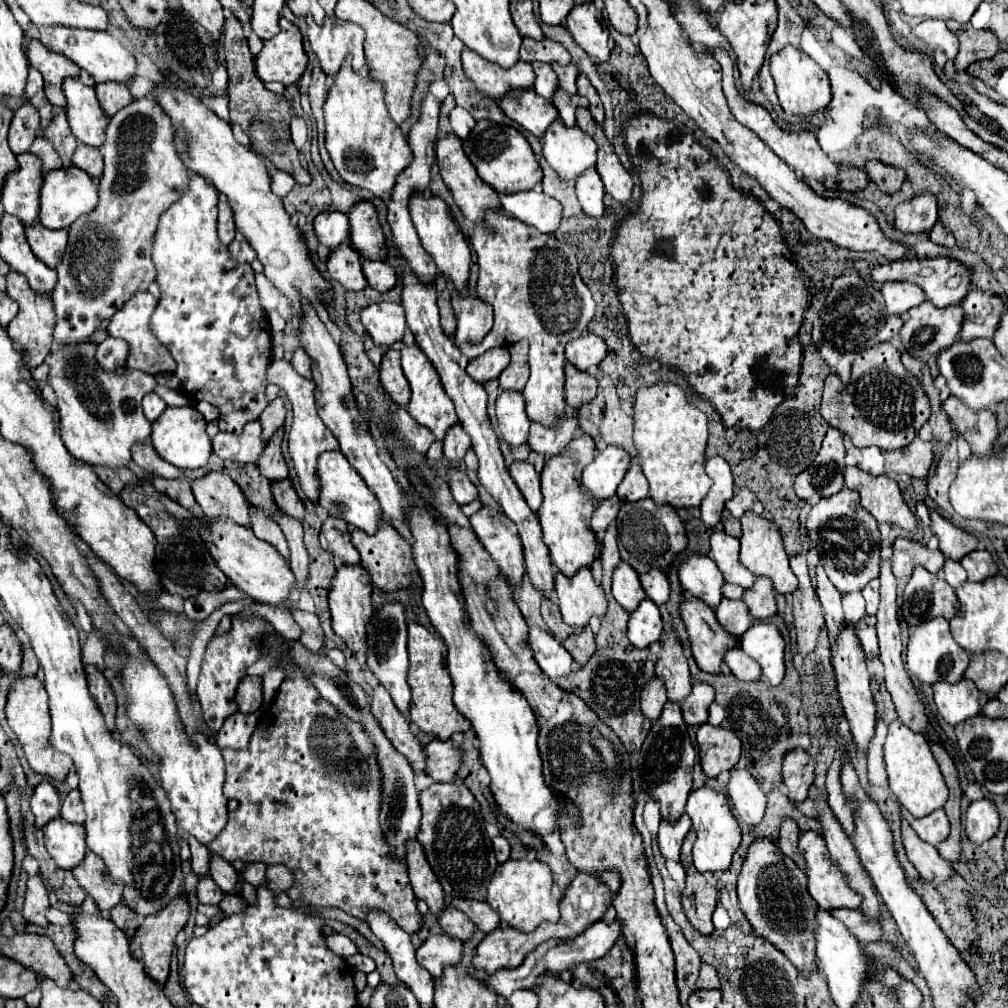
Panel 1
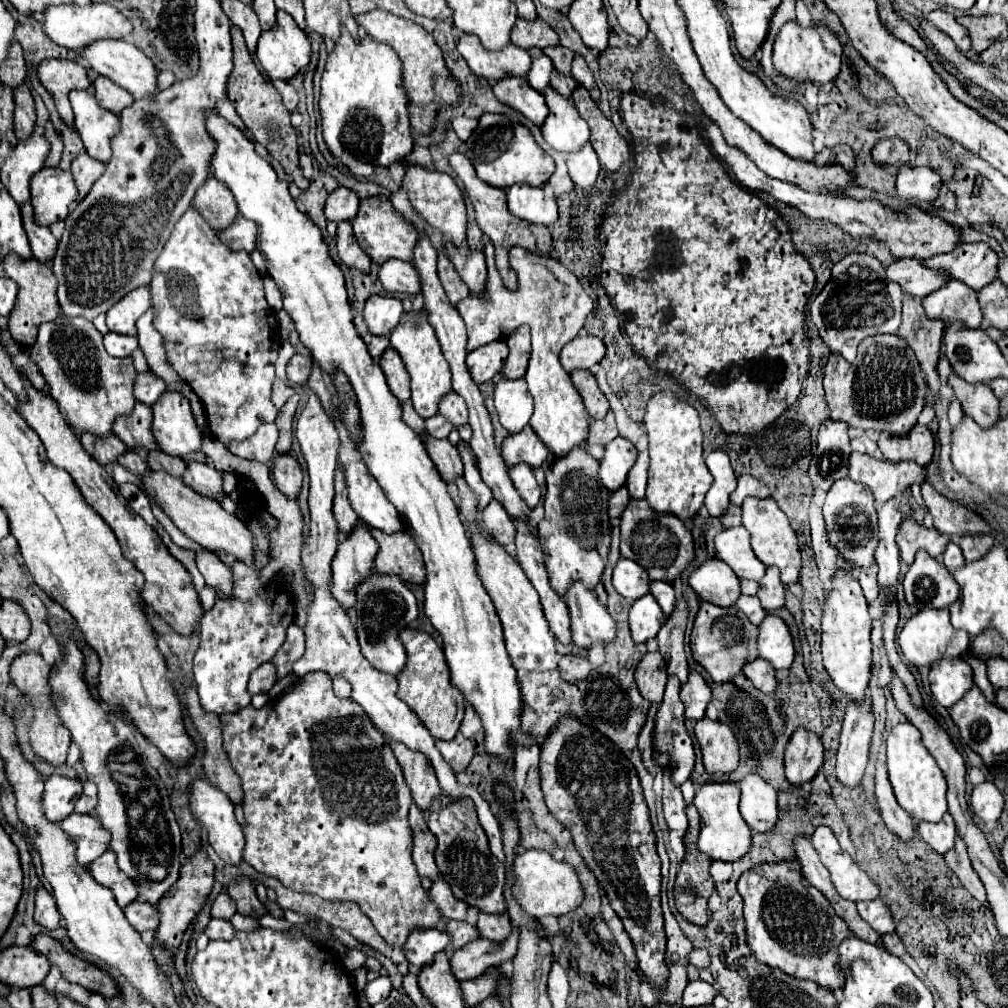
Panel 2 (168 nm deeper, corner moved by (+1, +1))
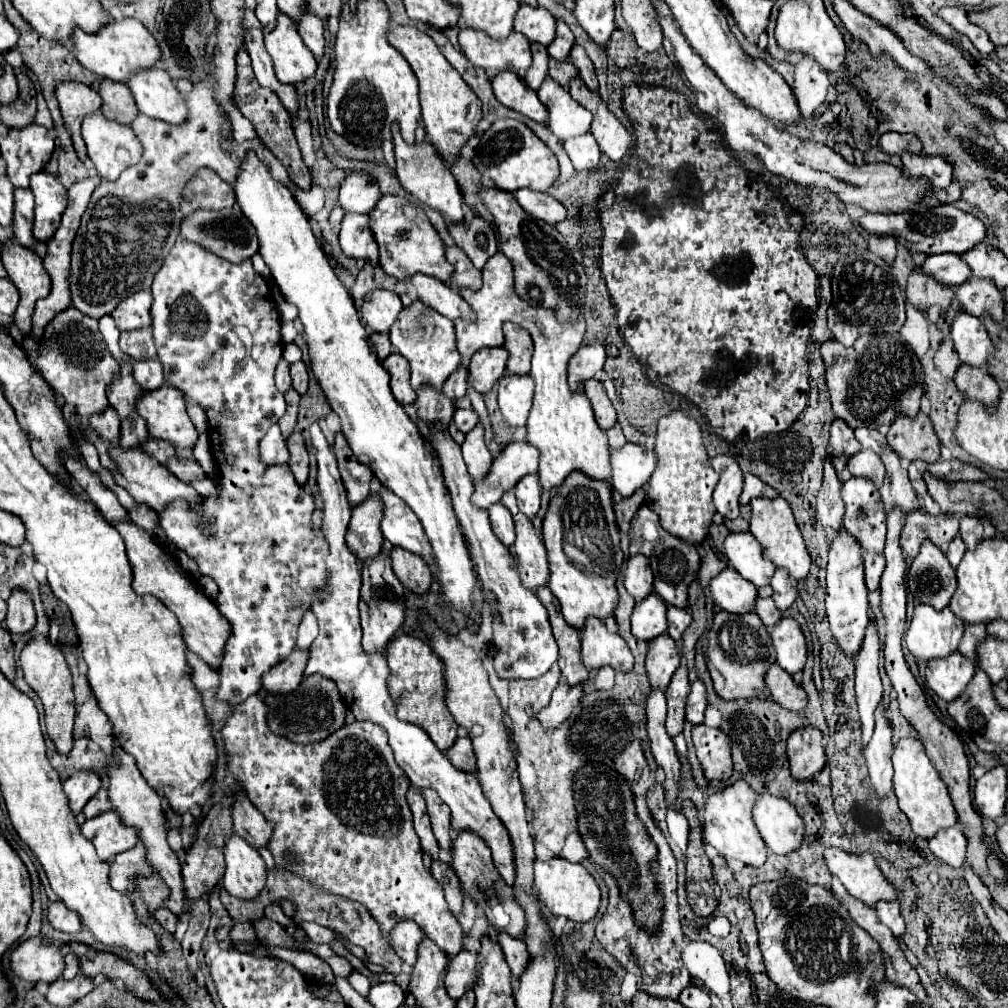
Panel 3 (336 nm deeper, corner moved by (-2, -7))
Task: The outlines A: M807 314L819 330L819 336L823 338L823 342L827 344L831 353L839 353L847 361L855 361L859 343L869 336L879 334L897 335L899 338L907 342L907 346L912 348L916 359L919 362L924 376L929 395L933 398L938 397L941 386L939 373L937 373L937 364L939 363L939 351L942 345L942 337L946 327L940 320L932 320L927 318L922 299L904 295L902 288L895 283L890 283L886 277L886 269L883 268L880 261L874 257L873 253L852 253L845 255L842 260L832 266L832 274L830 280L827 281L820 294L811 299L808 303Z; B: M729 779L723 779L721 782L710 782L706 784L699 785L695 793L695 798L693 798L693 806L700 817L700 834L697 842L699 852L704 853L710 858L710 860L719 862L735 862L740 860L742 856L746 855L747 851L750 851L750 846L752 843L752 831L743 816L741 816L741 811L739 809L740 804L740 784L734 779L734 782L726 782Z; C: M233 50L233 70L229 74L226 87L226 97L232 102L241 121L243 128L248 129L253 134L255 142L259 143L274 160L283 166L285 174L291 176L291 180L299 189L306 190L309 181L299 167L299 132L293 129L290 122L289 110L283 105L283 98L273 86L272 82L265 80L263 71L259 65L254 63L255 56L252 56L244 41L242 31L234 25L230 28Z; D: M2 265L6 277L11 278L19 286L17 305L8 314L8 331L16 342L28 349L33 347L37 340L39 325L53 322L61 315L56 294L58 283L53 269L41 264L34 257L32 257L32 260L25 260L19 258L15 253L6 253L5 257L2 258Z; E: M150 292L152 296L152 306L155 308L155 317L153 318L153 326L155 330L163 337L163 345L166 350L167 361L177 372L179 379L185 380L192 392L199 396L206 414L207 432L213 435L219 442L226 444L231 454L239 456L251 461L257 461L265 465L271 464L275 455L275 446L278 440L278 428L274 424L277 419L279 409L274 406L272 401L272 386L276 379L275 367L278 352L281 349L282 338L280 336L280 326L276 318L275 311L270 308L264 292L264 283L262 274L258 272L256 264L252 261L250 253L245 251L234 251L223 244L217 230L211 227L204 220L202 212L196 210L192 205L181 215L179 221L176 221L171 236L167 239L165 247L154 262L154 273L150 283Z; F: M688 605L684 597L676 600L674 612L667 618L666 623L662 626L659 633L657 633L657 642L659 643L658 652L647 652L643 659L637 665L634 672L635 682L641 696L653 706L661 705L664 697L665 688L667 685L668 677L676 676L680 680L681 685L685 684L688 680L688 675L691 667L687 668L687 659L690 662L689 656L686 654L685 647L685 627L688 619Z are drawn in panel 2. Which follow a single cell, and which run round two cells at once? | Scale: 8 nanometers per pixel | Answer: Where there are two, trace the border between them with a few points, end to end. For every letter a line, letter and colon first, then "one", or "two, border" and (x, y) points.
A: two, border (904, 295), (901, 302), (901, 321), (895, 332), (896, 334)
B: one
C: one
D: one
E: two, border (273, 422), (264, 422), (250, 435), (239, 440), (233, 439), (226, 445)
F: two, border (658, 652), (664, 659), (665, 671), (668, 676)

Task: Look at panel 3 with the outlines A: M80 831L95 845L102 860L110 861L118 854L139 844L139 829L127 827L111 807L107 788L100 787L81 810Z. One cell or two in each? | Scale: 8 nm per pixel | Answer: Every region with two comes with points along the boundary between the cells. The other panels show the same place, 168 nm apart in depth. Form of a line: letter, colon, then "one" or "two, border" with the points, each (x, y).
A: two, border (111, 809), (103, 811), (94, 817), (82, 818)

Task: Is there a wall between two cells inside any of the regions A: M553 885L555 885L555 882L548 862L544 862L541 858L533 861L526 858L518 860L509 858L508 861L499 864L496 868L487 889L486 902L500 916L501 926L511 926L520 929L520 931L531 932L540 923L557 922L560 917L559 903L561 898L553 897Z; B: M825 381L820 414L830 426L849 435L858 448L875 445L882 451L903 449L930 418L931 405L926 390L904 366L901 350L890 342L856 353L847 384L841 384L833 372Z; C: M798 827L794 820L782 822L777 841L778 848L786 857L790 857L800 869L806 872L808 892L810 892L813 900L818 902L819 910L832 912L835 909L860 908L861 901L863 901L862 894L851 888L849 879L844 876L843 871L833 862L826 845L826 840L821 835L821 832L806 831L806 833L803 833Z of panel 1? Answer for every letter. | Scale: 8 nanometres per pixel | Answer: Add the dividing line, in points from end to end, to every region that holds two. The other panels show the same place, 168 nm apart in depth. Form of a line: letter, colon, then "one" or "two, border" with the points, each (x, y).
A: one
B: one
C: two, border (801, 832), (797, 846), (805, 861), (806, 872)

